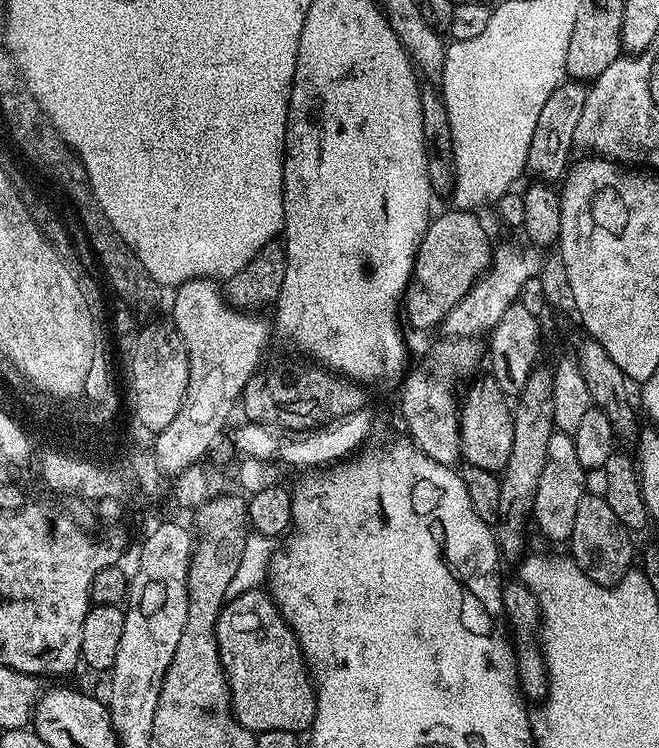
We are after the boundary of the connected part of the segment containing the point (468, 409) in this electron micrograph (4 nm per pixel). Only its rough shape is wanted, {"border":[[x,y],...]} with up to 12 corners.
{"border":[[490,374],[459,401],[465,465],[503,473],[513,405]]}

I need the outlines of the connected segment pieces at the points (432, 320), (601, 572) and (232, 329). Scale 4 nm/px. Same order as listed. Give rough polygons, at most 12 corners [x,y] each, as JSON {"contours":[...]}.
{"contours":[[[472,210],[431,217],[402,301],[437,327],[492,264]],[[603,495],[578,502],[570,556],[610,588],[633,567],[632,540]],[[212,278],[175,289],[190,378],[161,469],[207,457],[261,367],[269,321]]]}

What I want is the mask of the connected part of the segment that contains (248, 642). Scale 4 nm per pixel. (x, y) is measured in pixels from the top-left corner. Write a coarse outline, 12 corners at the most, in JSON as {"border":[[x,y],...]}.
{"border":[[267,591],[218,614],[230,711],[309,731],[316,685]]}

